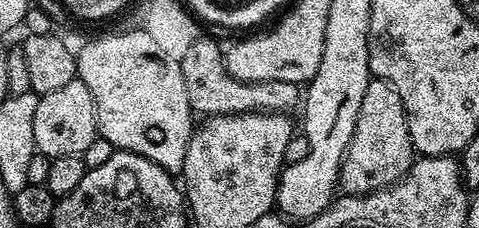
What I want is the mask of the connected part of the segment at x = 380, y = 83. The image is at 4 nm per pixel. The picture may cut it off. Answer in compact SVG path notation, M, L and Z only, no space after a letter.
M370 78L367 93L363 93L363 101L359 105L359 117L355 121L353 139L345 150L345 160L341 162L340 190L347 195L370 195L373 191L392 187L409 173L409 166L414 158L413 142L409 136L403 101L399 101L399 93L395 93L395 89L387 81Z

